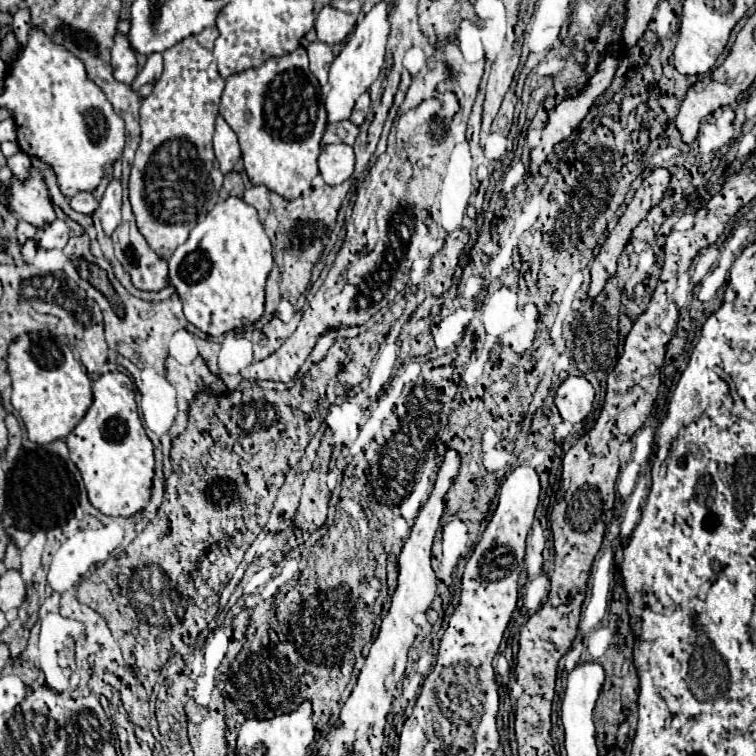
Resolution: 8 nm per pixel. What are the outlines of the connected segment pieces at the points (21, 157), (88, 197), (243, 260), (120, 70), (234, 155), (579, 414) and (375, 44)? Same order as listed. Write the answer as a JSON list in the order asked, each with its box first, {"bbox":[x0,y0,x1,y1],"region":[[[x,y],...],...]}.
[{"bbox":[8,151,30,177],"region":[[[18,151],[14,157],[8,159],[8,167],[12,169],[12,173],[16,177],[28,177],[28,169],[30,169],[30,157],[22,151]]]},{"bbox":[70,191,100,215],"region":[[[82,191],[82,193],[78,193],[70,199],[70,207],[78,213],[88,213],[90,215],[98,209],[98,205],[100,205],[100,201],[90,191]]]},{"bbox":[168,197,272,337],"region":[[[228,197],[220,199],[216,207],[192,229],[188,241],[180,245],[172,257],[168,259],[168,279],[176,287],[182,303],[184,303],[184,315],[186,319],[196,325],[206,335],[218,337],[226,331],[244,327],[248,323],[254,323],[262,311],[264,311],[264,285],[266,277],[272,269],[272,245],[268,235],[264,233],[264,227],[258,219],[258,213],[252,205],[244,203],[244,199]]]},{"bbox":[112,33,138,85],"region":[[[116,33],[114,47],[112,47],[112,67],[114,67],[114,77],[128,85],[134,81],[134,77],[138,73],[136,51],[132,49],[132,45],[124,33]]]},{"bbox":[214,117,240,173],"region":[[[222,117],[216,119],[214,153],[216,153],[216,161],[220,163],[220,171],[222,171],[222,173],[232,171],[234,163],[240,159],[238,137],[236,137],[236,133],[232,131],[232,127],[230,127]]]},{"bbox":[554,375,594,423],"region":[[[570,375],[556,389],[554,403],[564,421],[578,423],[592,411],[592,399],[594,399],[594,389],[590,381],[586,381],[586,377]]]},{"bbox":[326,1,390,121],"region":[[[386,1],[376,3],[360,23],[356,23],[356,29],[348,35],[348,41],[344,43],[340,55],[334,59],[330,67],[330,93],[326,97],[326,111],[328,121],[342,121],[350,117],[352,105],[356,103],[356,97],[360,97],[368,87],[378,79],[382,63],[384,63],[384,51],[386,41],[390,37],[390,5]]]}]

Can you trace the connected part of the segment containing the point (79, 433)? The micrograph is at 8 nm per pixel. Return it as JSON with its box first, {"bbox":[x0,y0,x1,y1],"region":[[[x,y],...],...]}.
{"bbox":[66,371,154,517],"region":[[[108,371],[100,375],[92,383],[92,405],[82,417],[82,421],[72,429],[72,433],[66,437],[70,459],[80,469],[80,475],[84,479],[88,499],[90,503],[102,511],[104,515],[122,515],[128,517],[132,513],[142,511],[148,505],[150,499],[150,487],[152,487],[152,475],[154,475],[154,453],[152,453],[152,441],[148,439],[144,425],[138,417],[136,401],[134,401],[134,383],[128,375],[120,371]]]}

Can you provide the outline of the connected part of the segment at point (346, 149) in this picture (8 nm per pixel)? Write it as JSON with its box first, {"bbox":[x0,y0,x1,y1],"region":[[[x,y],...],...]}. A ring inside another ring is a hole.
{"bbox":[318,143,354,185],"region":[[[346,143],[326,145],[318,157],[320,175],[328,185],[340,185],[354,171],[354,151]]]}

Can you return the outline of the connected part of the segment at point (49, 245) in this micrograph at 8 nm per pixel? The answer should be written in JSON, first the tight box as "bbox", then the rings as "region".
{"bbox":[40,219,70,249],"region":[[[56,219],[54,223],[50,223],[42,235],[40,235],[40,247],[42,249],[64,249],[64,245],[68,243],[68,235],[70,229],[64,221]]]}

